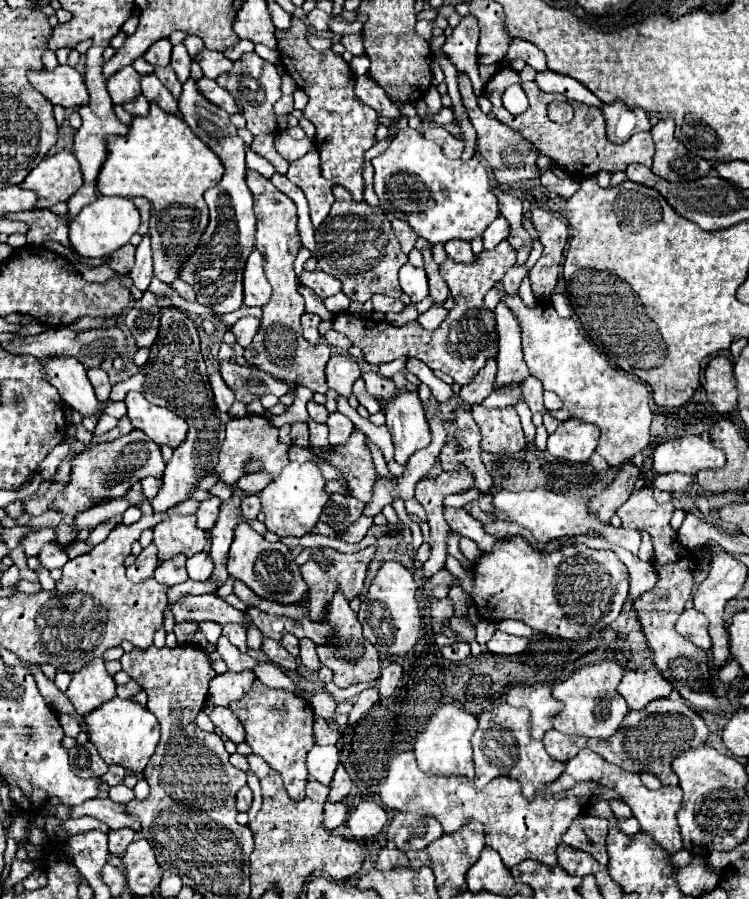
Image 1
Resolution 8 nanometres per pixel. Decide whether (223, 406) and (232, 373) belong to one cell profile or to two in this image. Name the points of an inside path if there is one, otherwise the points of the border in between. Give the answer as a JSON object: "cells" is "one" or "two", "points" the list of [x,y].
{"cells":"two","points":[[219,371],[222,375],[222,378],[224,379],[224,382],[226,382],[226,384],[232,389],[232,392],[234,392],[235,401]]}

